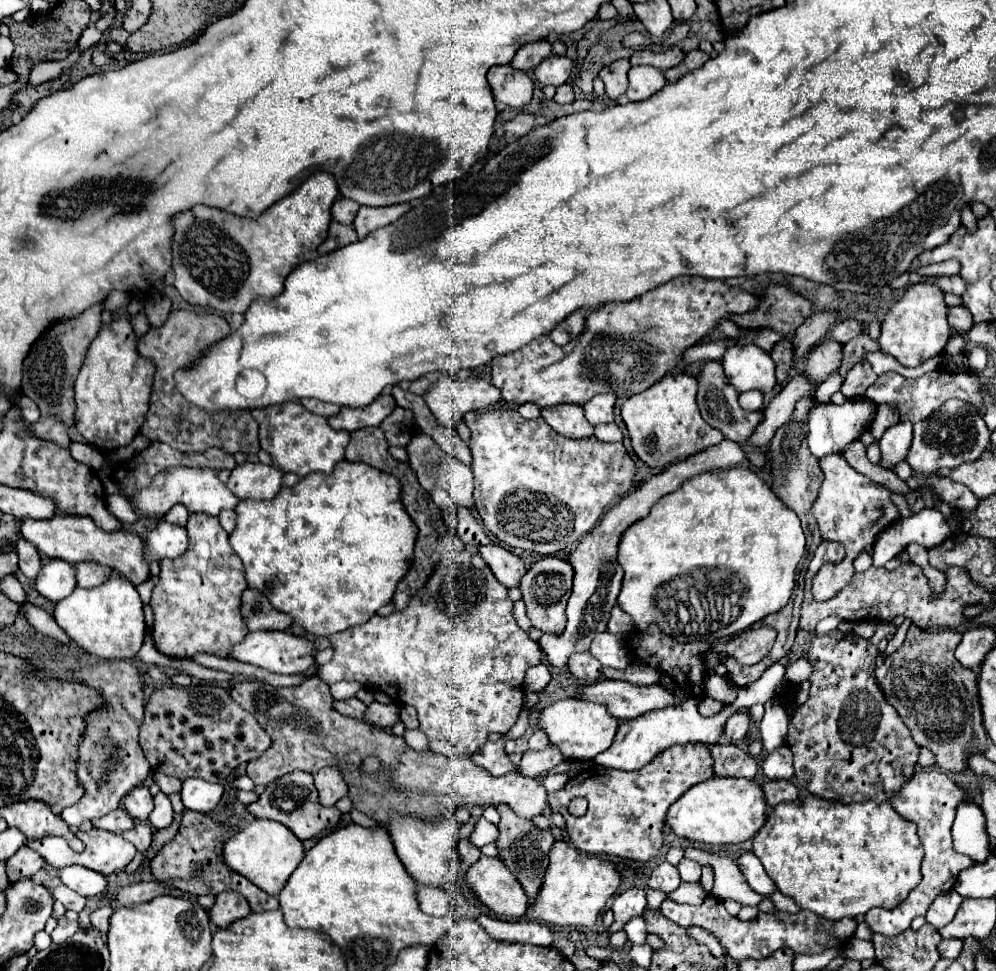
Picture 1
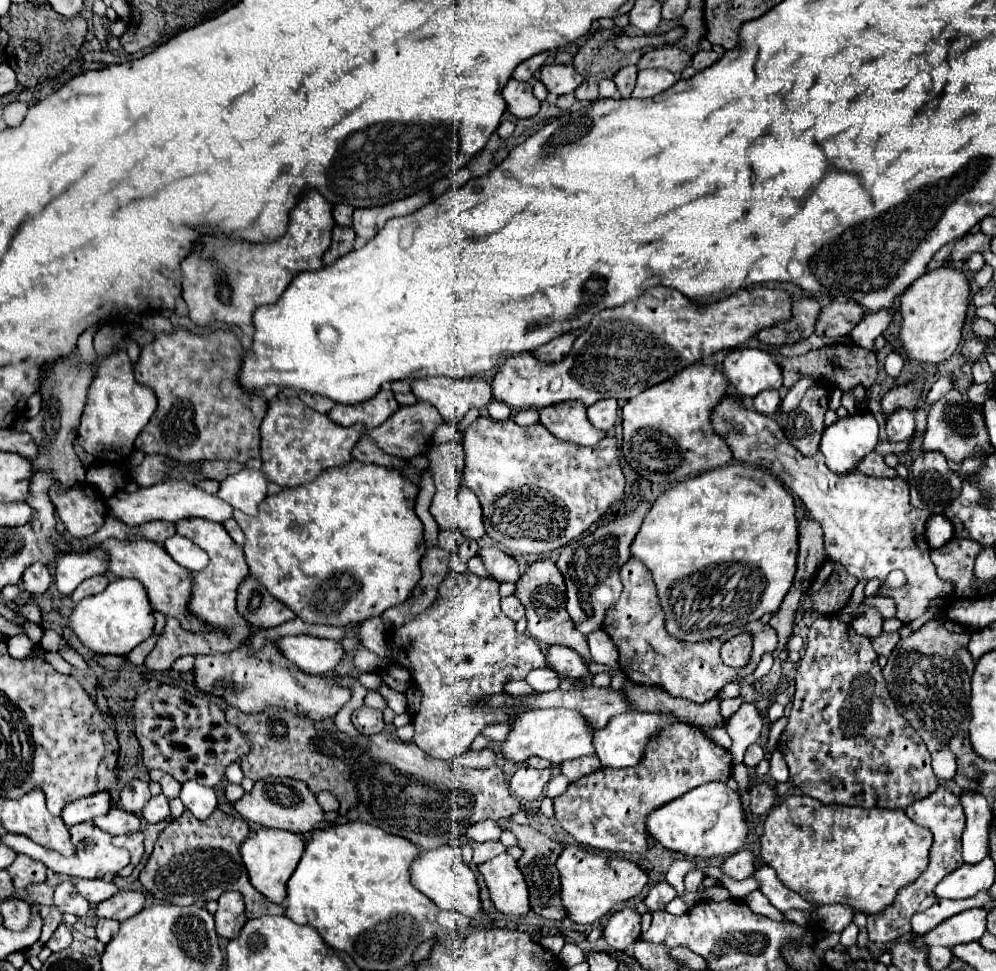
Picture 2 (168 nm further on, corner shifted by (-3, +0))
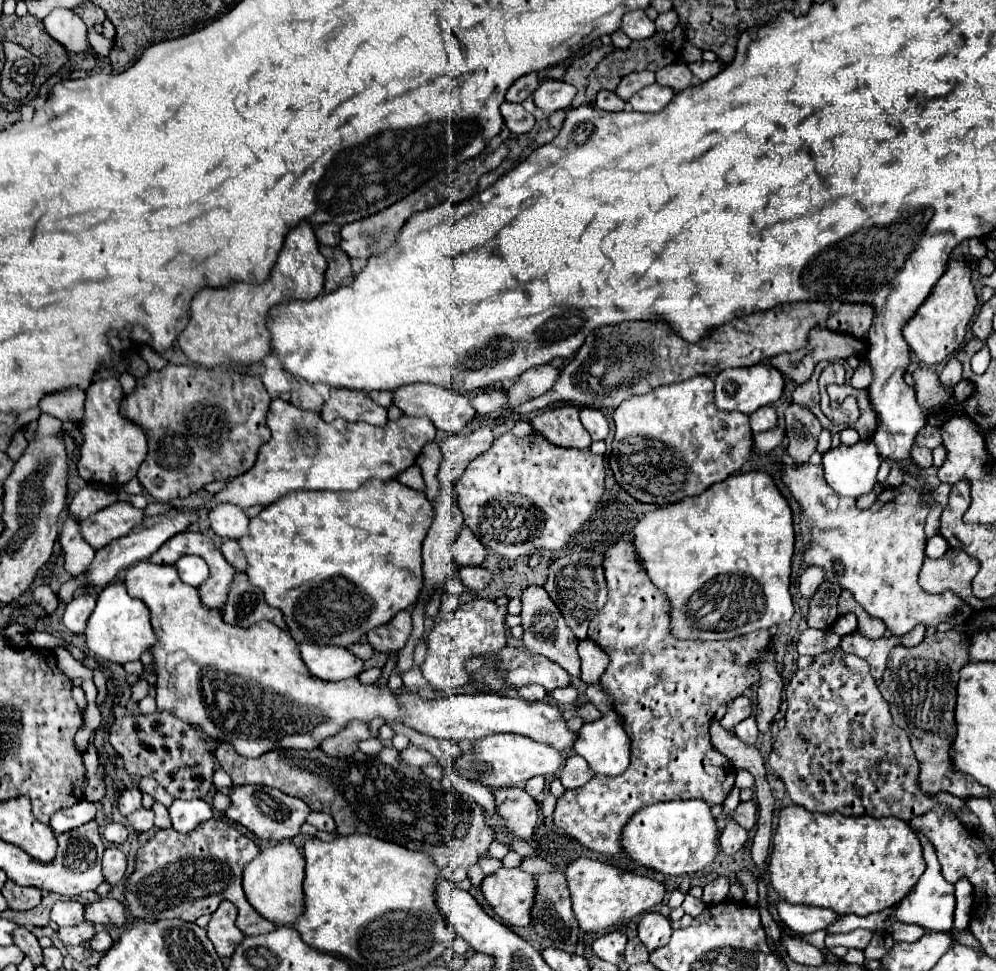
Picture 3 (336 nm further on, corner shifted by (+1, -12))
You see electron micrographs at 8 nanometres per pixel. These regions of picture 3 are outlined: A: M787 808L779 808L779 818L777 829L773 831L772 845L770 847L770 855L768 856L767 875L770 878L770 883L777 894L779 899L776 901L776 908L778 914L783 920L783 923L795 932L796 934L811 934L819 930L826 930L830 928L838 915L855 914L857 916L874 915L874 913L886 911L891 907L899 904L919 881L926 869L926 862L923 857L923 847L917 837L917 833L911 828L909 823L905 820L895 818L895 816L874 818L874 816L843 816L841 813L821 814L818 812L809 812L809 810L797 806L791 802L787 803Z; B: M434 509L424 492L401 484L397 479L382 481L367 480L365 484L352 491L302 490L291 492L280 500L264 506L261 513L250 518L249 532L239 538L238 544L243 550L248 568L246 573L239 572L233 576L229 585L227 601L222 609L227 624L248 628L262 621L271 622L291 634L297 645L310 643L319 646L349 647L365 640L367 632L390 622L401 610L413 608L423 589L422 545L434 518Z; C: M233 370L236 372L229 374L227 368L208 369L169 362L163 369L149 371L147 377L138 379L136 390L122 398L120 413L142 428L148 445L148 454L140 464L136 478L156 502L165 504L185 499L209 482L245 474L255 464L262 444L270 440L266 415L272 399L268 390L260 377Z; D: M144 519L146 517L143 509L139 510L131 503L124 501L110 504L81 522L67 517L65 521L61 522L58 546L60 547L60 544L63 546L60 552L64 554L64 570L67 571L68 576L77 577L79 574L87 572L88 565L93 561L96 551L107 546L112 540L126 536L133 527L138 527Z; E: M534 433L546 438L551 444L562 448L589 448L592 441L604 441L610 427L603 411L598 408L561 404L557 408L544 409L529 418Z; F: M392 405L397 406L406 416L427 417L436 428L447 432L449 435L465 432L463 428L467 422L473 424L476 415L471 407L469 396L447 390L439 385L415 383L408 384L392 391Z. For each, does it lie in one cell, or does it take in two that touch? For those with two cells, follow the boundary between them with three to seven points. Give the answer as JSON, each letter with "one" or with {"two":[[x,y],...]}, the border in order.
{"A":{"two":[[781,899],[794,904],[827,907],[837,915]]},"B":{"two":[[246,573],[248,579],[262,593],[264,599],[281,612],[286,629]]},"C":"one","D":{"two":[[79,522],[81,536],[95,551]]},"E":{"two":[[580,406],[580,421],[592,440]]},"F":"one"}

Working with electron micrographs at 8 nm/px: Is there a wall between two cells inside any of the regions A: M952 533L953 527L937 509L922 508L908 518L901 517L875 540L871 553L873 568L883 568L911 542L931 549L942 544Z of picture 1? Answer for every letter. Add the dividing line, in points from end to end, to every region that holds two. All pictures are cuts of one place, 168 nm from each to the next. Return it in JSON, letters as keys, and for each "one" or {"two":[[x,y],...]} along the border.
{"A":"one"}

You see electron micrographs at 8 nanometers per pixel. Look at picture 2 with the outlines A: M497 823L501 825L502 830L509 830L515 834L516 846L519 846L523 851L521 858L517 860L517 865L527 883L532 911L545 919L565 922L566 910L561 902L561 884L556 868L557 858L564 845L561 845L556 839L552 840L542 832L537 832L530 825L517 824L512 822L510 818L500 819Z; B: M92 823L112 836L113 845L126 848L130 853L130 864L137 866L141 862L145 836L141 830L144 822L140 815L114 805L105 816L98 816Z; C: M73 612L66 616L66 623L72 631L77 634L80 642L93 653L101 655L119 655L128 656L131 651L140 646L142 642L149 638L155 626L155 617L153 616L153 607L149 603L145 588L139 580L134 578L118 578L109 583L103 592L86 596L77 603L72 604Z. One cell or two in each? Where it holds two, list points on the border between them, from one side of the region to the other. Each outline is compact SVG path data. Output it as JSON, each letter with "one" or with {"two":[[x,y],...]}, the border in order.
{"A":"one","B":{"two":[[140,830],[126,833],[112,837]]},"C":"one"}

